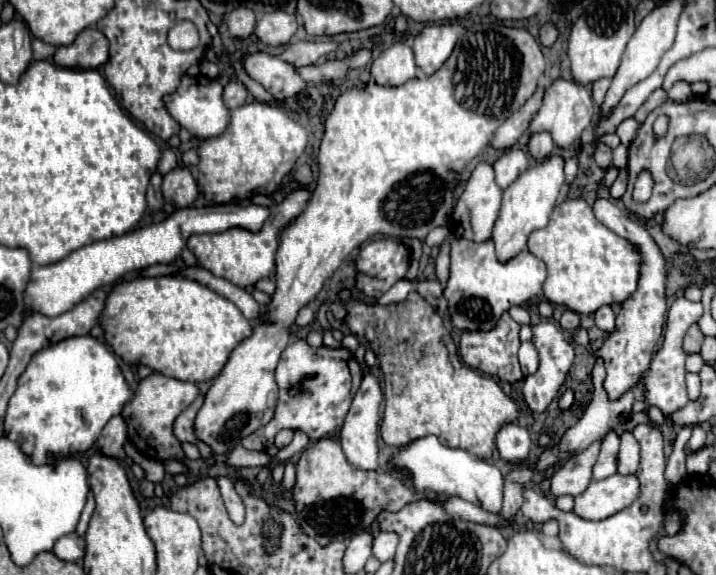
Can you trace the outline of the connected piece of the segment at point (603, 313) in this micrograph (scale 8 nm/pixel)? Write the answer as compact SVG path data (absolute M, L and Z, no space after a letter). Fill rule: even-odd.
M603 306L595 312L595 324L604 332L614 330L614 310L610 306Z

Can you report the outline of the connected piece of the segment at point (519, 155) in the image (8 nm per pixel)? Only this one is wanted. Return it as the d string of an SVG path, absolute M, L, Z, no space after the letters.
M520 146L506 148L502 156L494 162L496 184L500 184L500 188L508 188L508 184L512 184L512 180L516 180L516 176L520 176L520 172L528 168L528 164L530 156L526 150L522 150Z

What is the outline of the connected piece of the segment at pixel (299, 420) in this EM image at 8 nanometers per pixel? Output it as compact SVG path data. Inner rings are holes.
M296 340L284 350L276 368L276 384L280 388L280 398L274 418L270 420L270 424L266 424L254 434L254 440L242 440L242 446L248 450L266 450L268 446L274 444L274 436L284 428L306 432L310 442L320 440L334 428L340 428L350 408L352 396L360 388L362 376L364 376L362 366L346 348L326 348L326 346L312 348L308 346L306 340ZM290 386L300 388L300 392L296 396L290 396L288 394Z

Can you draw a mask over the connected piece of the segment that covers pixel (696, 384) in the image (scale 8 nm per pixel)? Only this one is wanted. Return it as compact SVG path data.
M686 374L686 386L688 386L688 398L698 400L700 398L700 378L698 378L698 374Z

